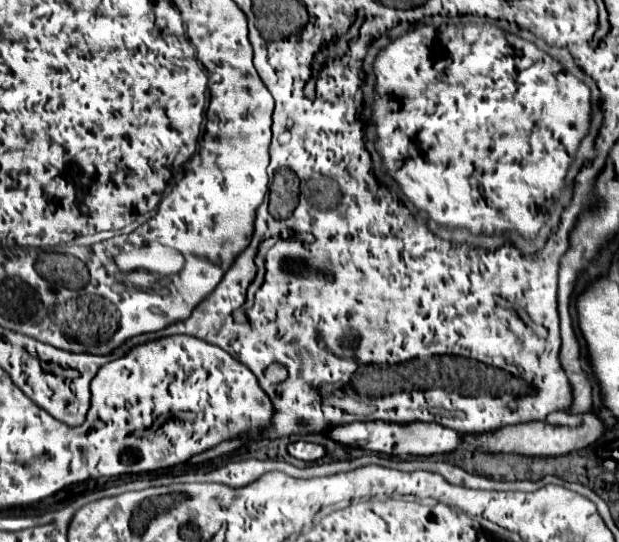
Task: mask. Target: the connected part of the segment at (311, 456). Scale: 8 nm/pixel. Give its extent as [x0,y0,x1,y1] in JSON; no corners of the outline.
[287,441,325,461]

